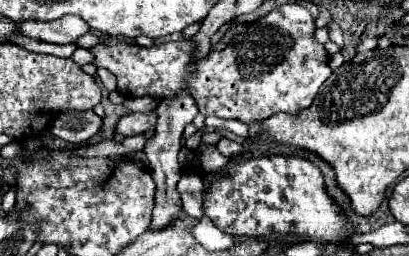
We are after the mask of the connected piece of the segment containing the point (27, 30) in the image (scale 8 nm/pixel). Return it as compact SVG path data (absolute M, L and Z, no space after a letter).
M62 16L50 22L26 20L18 28L22 28L22 34L28 38L54 42L54 44L70 44L70 42L76 42L86 32L90 32L90 26L78 16Z

